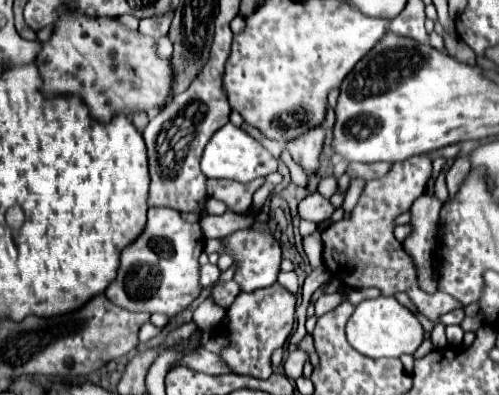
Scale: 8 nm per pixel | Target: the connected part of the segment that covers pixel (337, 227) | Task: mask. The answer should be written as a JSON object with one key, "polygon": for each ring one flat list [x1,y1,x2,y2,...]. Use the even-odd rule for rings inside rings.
{"polygon":[[418,155,400,161,398,165,392,165,392,169,382,179,366,181,350,219,332,223,322,233,324,241,322,259,330,275,338,279,342,285,350,289,378,287,386,297,396,293,406,293,426,319,436,321,440,315,464,307,454,297,448,297,442,291,436,291,434,295,420,291,416,283,414,263,404,253,402,243,398,243,394,237,394,219,400,213,408,211,410,205,424,193,430,175,432,175,432,159,426,155]]}

